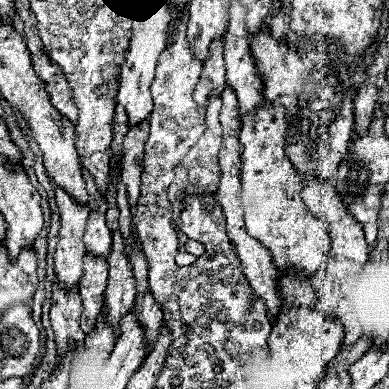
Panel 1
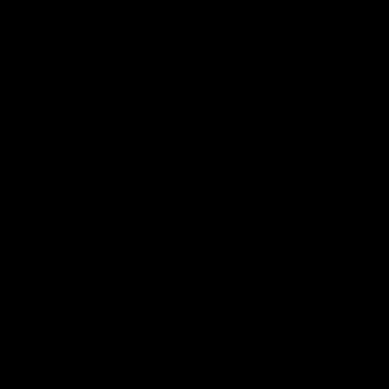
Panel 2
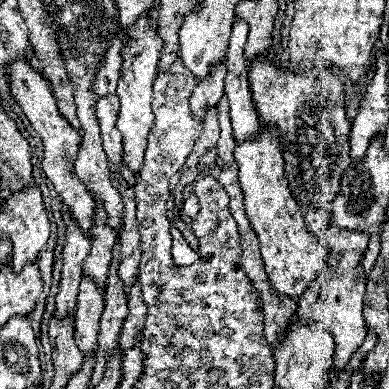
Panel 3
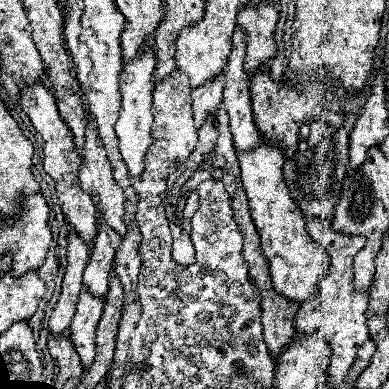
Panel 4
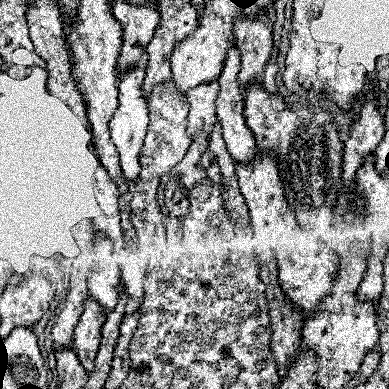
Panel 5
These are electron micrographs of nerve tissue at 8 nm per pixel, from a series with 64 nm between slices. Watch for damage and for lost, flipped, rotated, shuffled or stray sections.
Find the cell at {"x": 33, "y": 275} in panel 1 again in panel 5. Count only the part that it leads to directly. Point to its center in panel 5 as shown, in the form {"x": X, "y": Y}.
{"x": 25, "y": 302}

